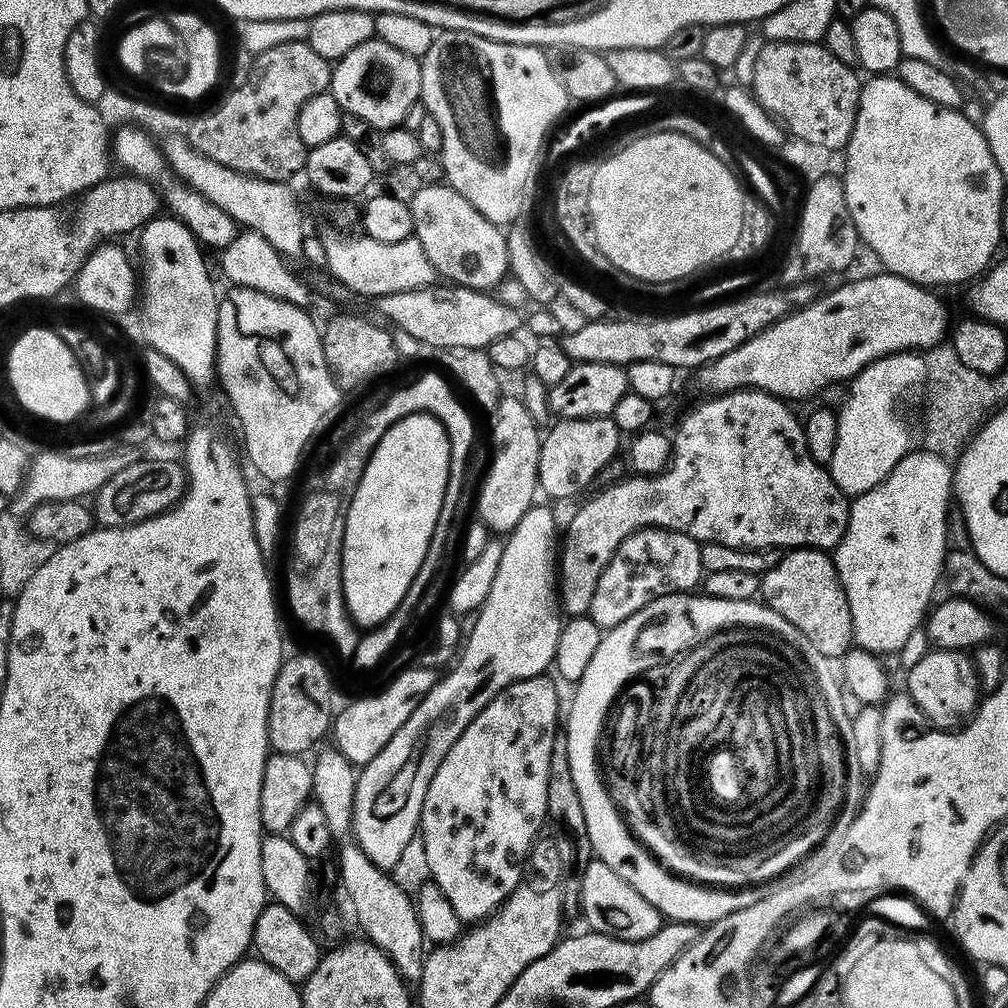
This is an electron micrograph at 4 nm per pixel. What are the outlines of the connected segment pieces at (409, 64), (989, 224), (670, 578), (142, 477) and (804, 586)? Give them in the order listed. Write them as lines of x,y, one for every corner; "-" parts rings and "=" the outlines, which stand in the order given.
367,40
335,61
330,91
347,115
362,118
362,122
372,128
387,130
401,127
406,110
420,99
420,60
410,54
402,54
402,50
381,40
=
876,74
872,80
863,85
860,90
860,105
856,111
856,121
852,137
848,140
844,160
844,193
846,194
846,206
850,210
850,218
854,218
856,233
861,241
884,263
883,267
894,276
901,276
915,284
936,286
932,284
964,284
975,281
993,263
997,255
996,247
1002,244
1000,233
1000,216
1003,210
1003,200
1006,197
1004,184
1006,178
998,170
998,162
994,162
994,154
990,154
990,146
986,142
983,131
976,128
963,116
963,111
955,108
943,108
926,98
922,94
914,94
910,86
906,86
895,75
=
639,528
625,538
594,586
594,598
590,598
589,618
601,630
626,622
630,614
638,614
642,606
654,602
654,598
669,596
675,592
692,592
701,583
701,541
669,528
=
143,458
119,471
94,495
94,520
102,528
122,528
141,524
167,512
173,504
179,504
188,487
188,477
183,463
172,460
149,460
=
819,548
785,551
780,561
763,573
759,595
763,603
786,618
789,629
802,630
821,654
843,658
853,647
850,602
846,602
846,590
842,590
835,559
827,551

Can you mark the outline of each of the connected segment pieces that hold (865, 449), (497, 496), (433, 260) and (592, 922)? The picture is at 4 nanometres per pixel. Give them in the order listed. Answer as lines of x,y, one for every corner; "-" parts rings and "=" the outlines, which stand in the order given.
915,351
895,352
889,356
878,358
874,363
868,364
857,376
853,376
847,385
848,397
844,405
838,408
838,442
834,442
832,461
827,464
827,469
832,474
832,480
843,491
845,496
855,498
866,490
878,486
898,466
898,462
907,452
913,451
912,432
900,413
896,403
911,390
915,384
923,385
926,380
926,362
923,355
=
501,395
498,406
490,413
492,420
492,465
484,476
480,497
476,500
479,523
488,527
489,533
507,534
518,522
522,514
534,506
538,496
538,458
540,457
541,429
538,421
530,418
523,399
519,395
=
447,183
425,184
416,190
410,196
414,218
412,230
437,277
478,292
496,290
492,288
509,279
508,238
501,225
478,214
478,210
=
593,858
583,868
584,877
578,881
579,907
582,912
584,908
584,920
588,923
585,925
591,931
623,940
641,940
650,938
650,934
660,929
662,917
659,910
650,906
650,902
646,902
646,898
642,898
642,894
638,894
638,890
634,890
630,882
618,878
618,874
614,874
614,870
606,866
606,862

